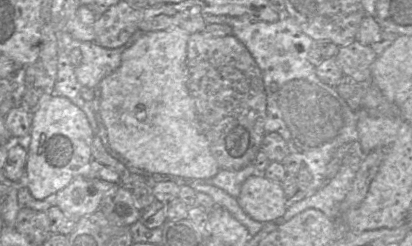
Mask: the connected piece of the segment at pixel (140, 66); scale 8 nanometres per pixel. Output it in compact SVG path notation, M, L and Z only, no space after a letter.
M181 26L145 32L121 57L120 66L104 77L100 86L100 114L110 147L132 165L151 173L182 178L209 179L220 171L209 140L198 118L196 103L188 88L187 46L189 34Z

